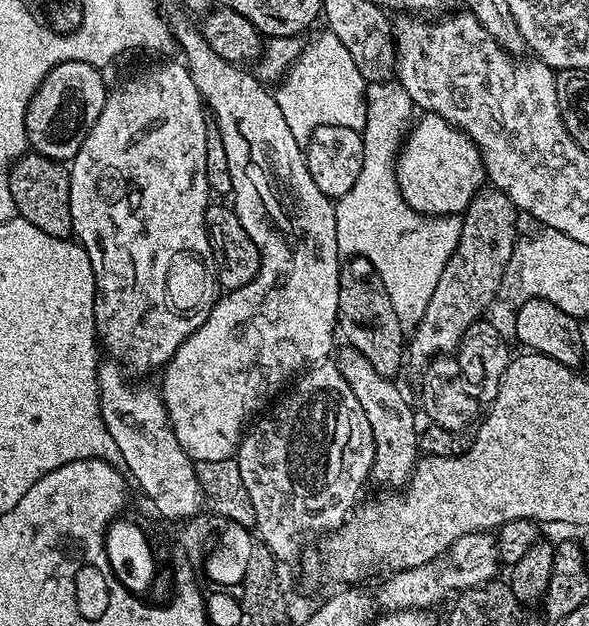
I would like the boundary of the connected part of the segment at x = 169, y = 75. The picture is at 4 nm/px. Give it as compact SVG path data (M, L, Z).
M177 63L158 64L151 72L124 81L119 88L111 87L104 102L104 110L100 110L100 118L96 118L80 150L68 164L72 236L88 254L88 262L92 262L96 282L94 329L98 332L97 341L105 351L107 348L114 355L111 357L121 364L123 369L131 373L146 372L149 368L165 369L166 363L173 358L178 347L200 326L204 326L208 314L220 296L218 273L214 271L214 255L210 249L204 222L206 207L212 203L212 191L208 178L205 177L205 130L208 112L202 96L196 90L196 82L192 82L192 74L186 69L185 63Z

